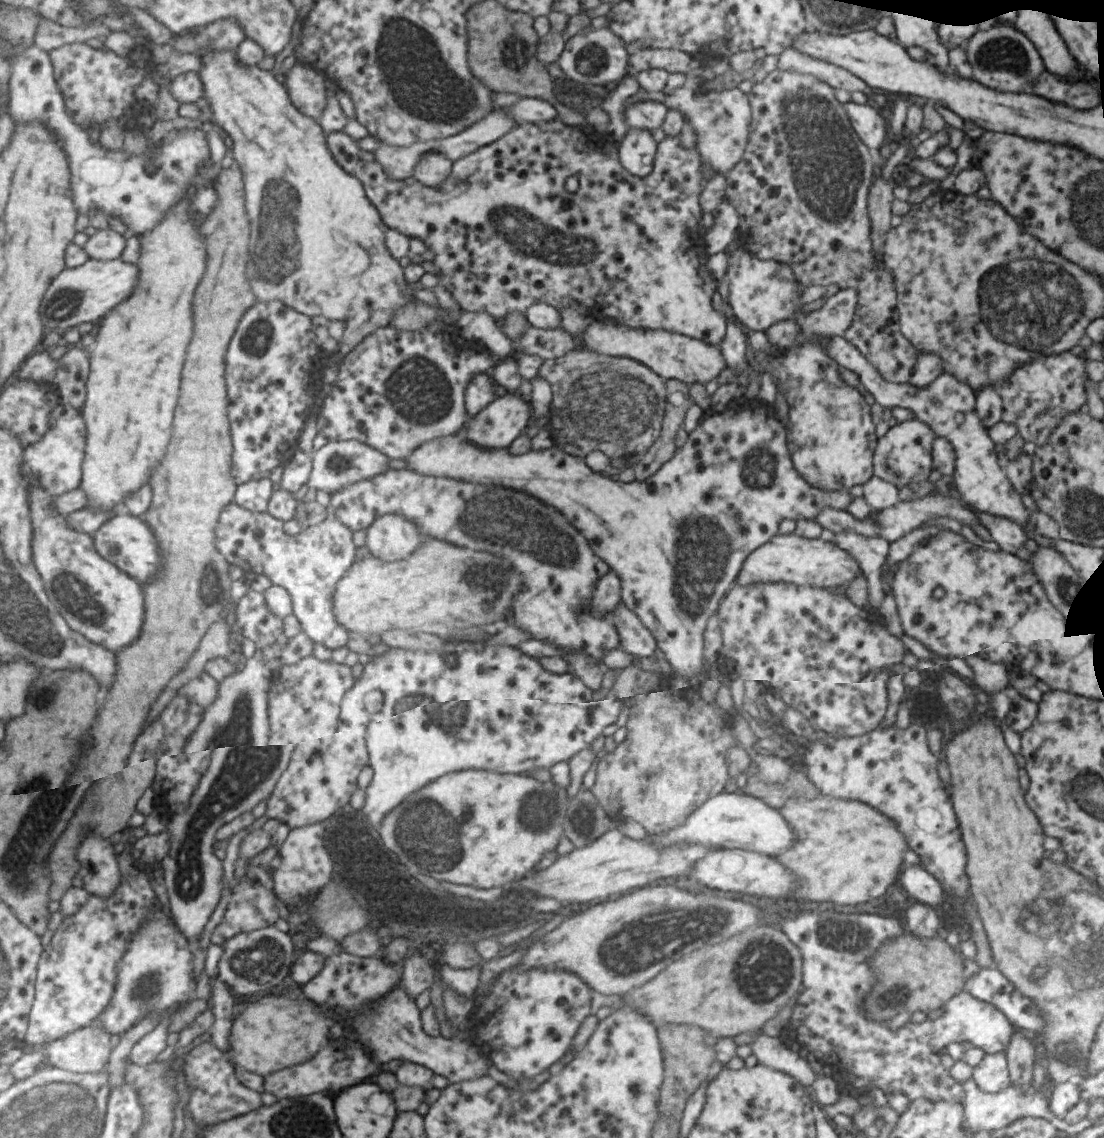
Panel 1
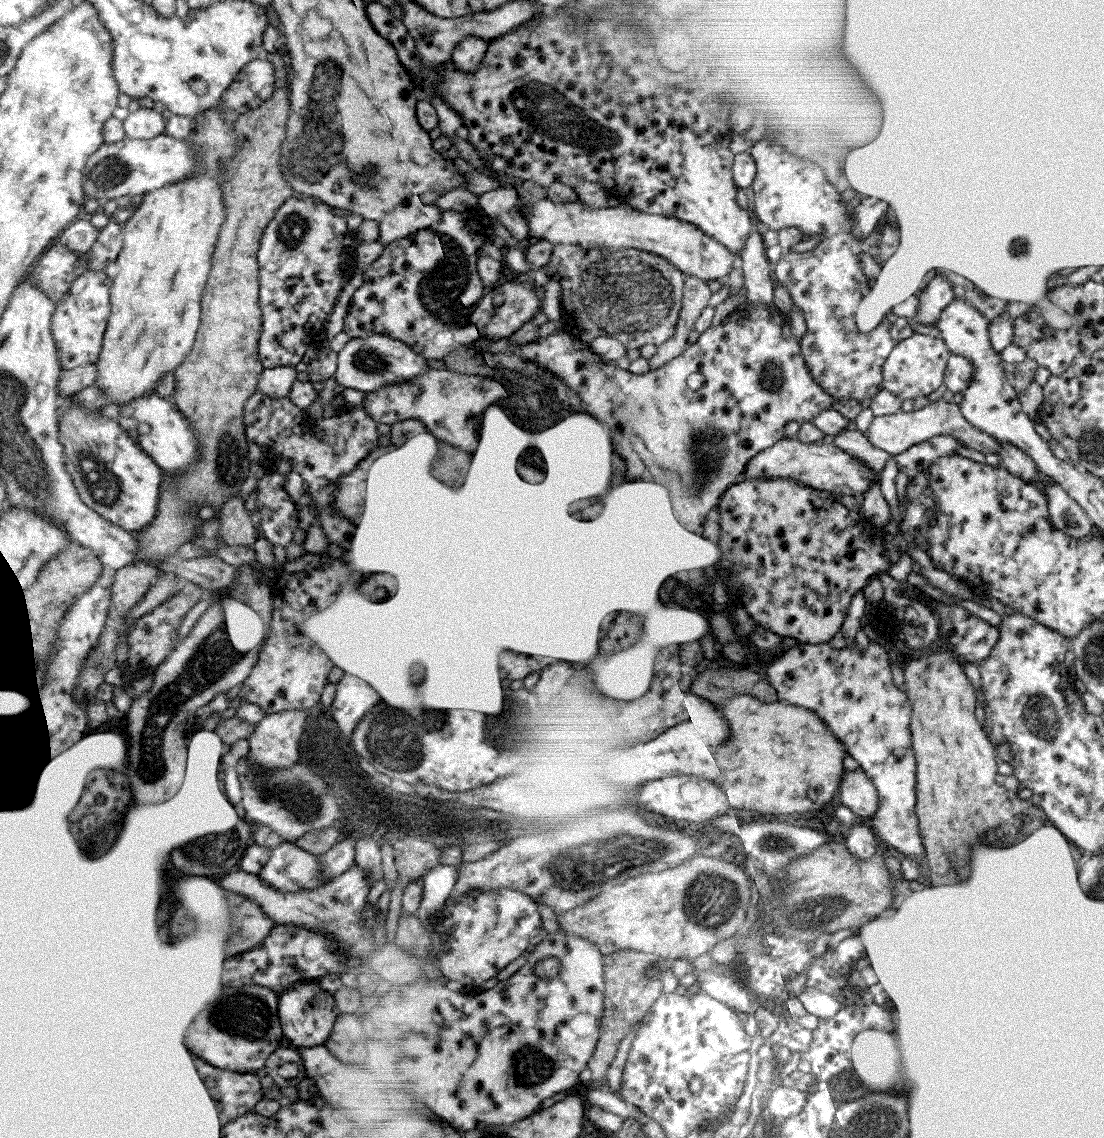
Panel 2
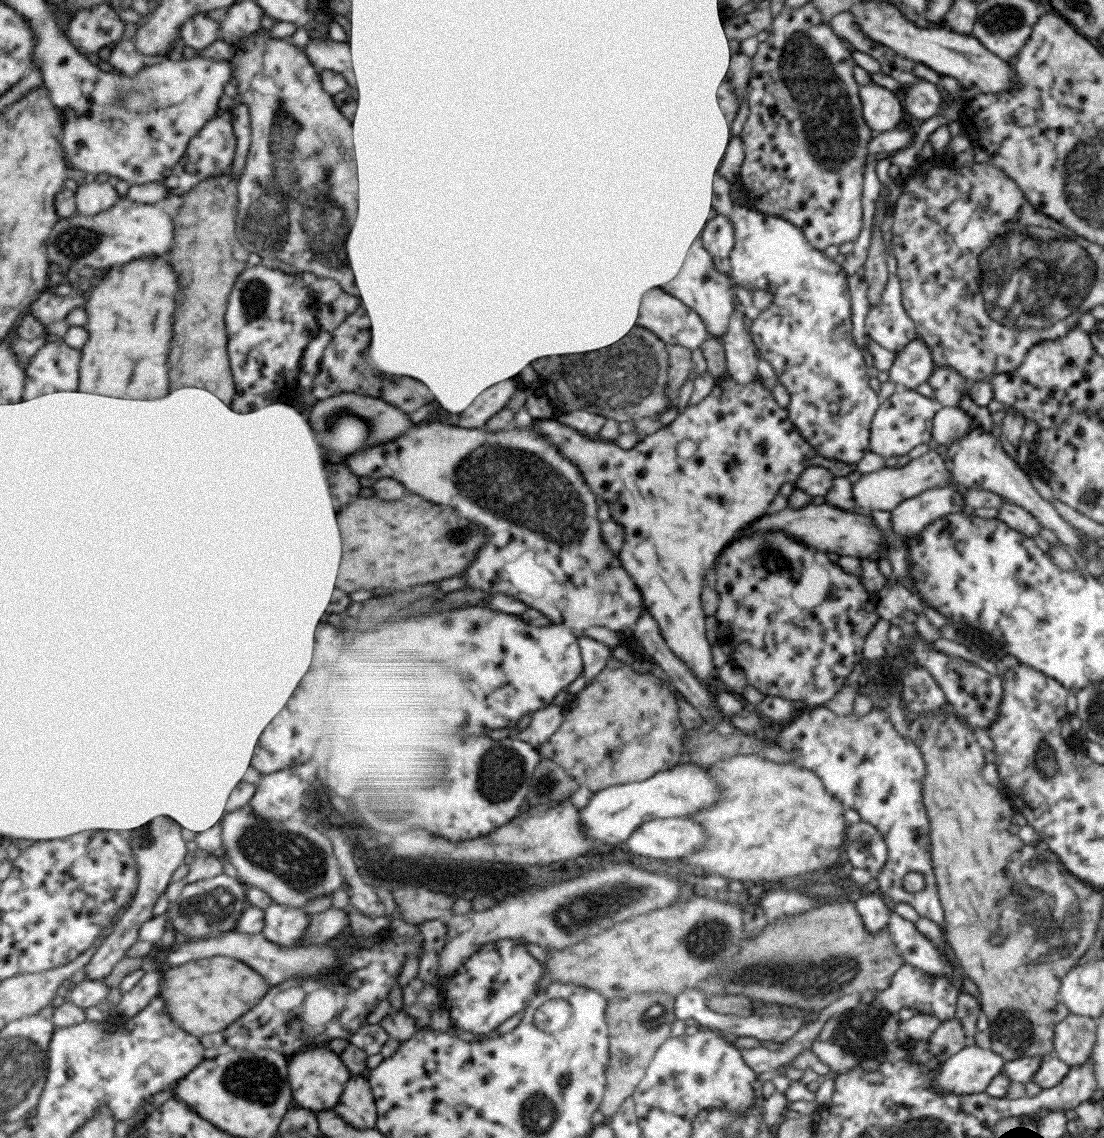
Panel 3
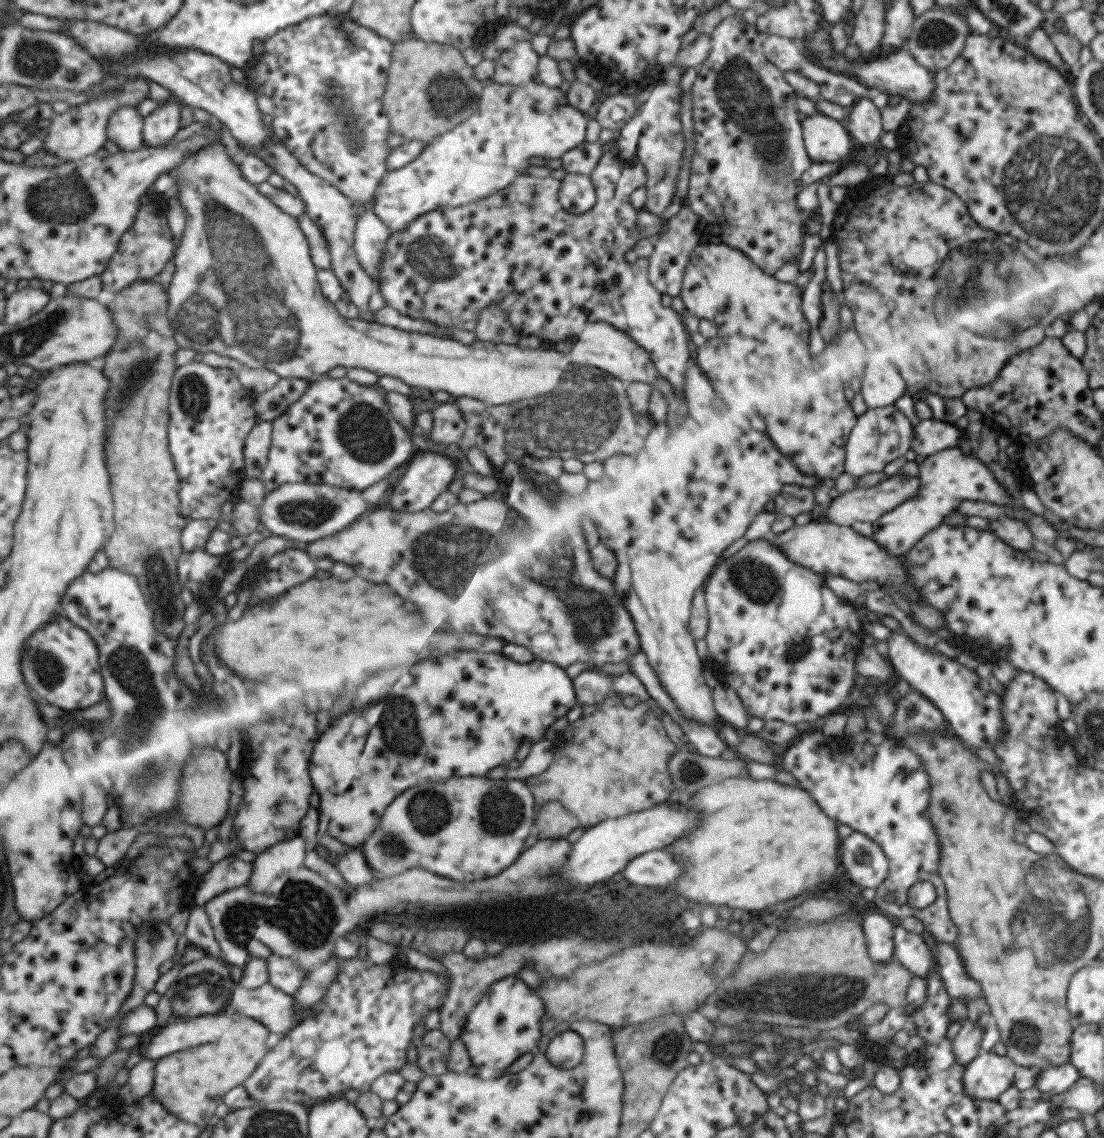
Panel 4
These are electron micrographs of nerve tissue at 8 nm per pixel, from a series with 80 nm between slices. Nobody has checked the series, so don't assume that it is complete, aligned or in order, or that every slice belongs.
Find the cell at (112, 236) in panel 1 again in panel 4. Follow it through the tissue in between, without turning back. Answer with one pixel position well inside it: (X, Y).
(24, 304)

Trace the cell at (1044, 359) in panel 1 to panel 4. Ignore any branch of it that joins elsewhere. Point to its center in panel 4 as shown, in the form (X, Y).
(1044, 389)

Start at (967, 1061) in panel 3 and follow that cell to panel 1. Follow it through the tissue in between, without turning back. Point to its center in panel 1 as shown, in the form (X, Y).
(982, 1112)

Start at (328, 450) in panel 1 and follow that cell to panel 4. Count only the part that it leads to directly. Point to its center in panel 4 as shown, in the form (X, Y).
(306, 512)

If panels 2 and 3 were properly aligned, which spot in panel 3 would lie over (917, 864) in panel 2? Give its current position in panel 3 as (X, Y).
(930, 919)

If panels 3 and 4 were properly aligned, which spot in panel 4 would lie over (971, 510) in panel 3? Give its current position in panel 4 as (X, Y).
(952, 520)

